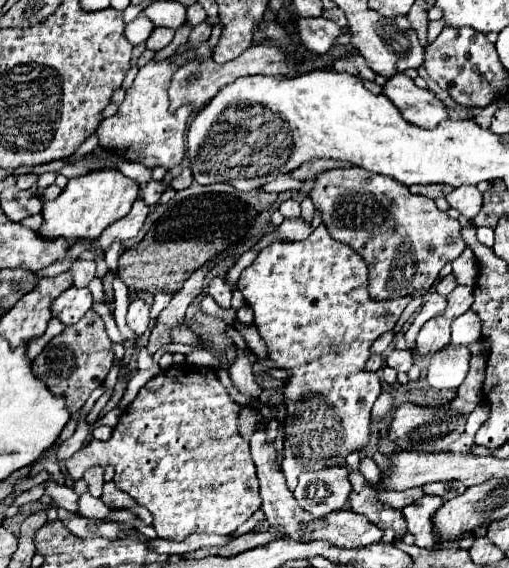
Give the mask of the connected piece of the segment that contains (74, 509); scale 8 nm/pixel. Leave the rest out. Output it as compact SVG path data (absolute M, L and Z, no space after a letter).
M47 481L47 495L51 495L57 507L63 507L71 513L79 513L79 495L71 487L59 485L55 481Z

